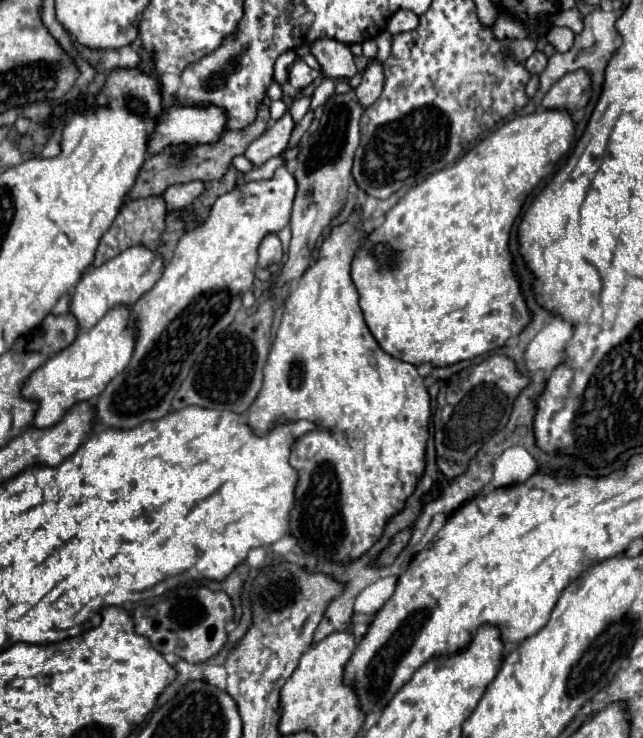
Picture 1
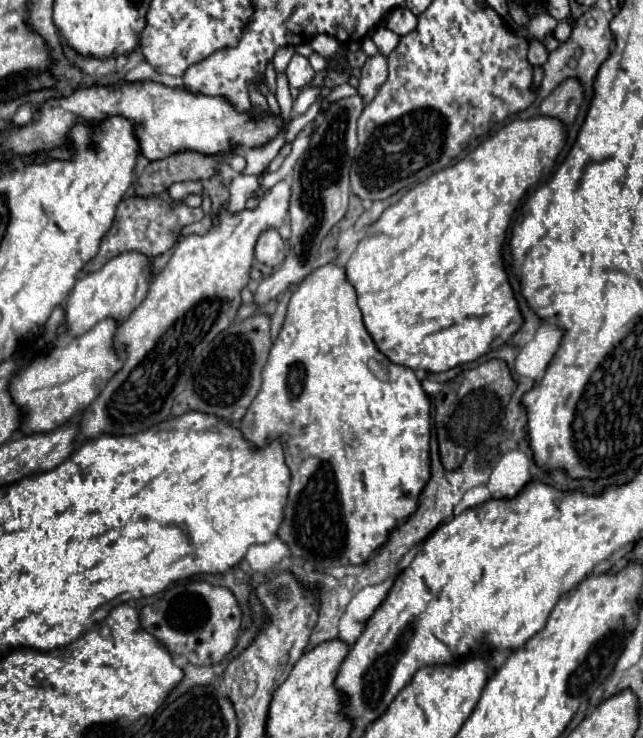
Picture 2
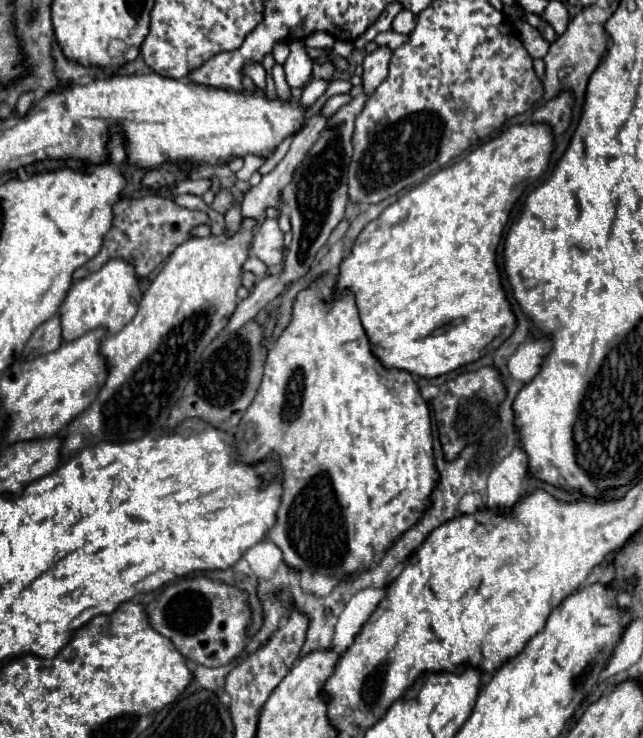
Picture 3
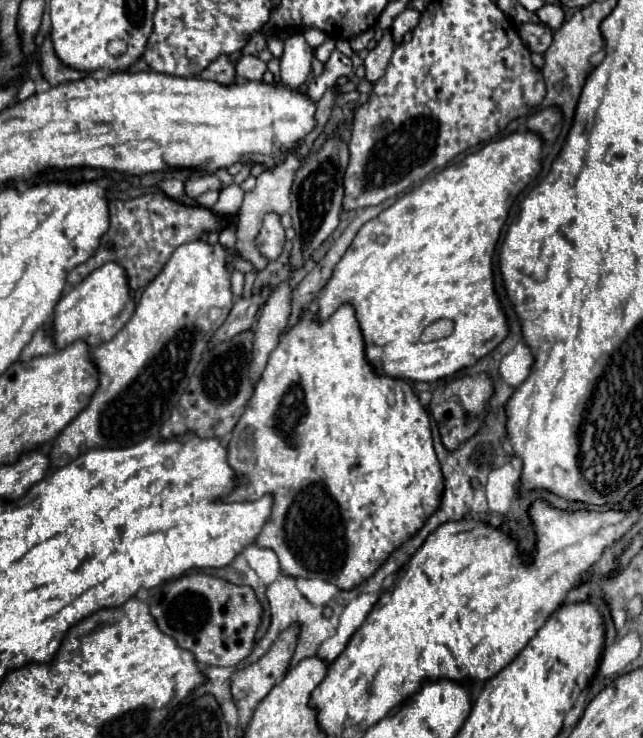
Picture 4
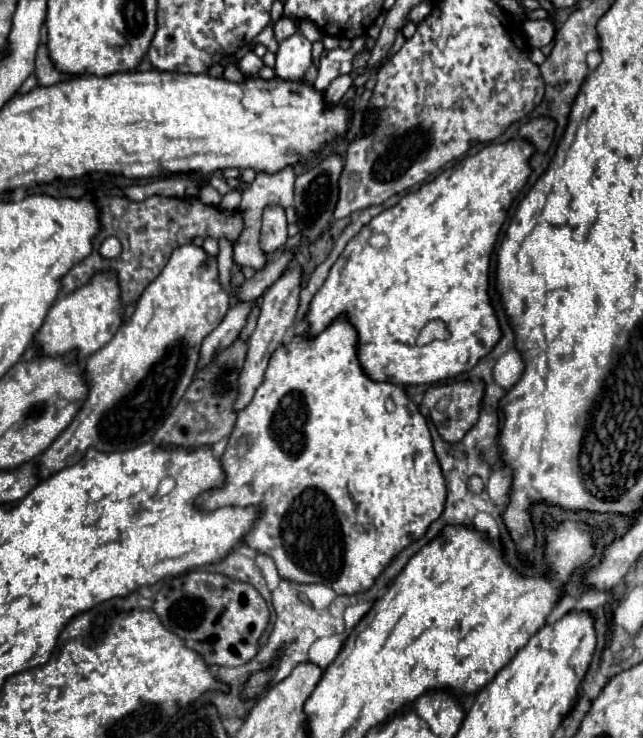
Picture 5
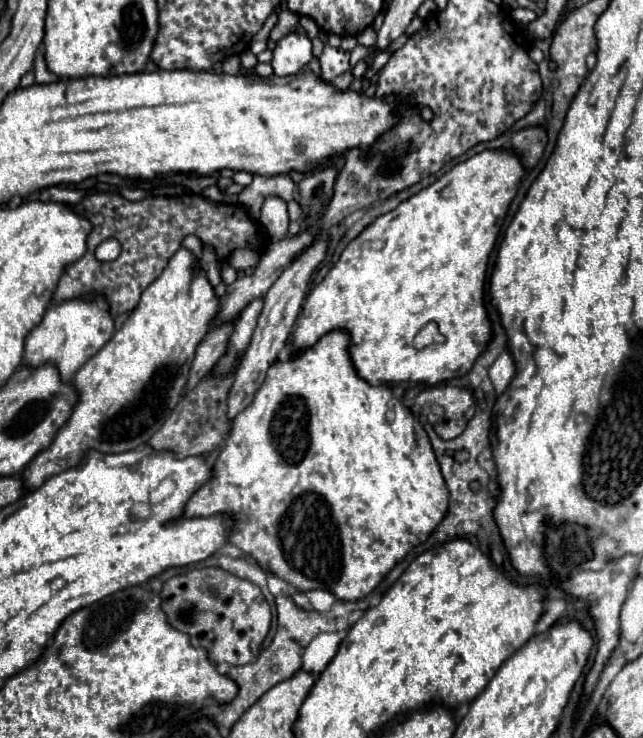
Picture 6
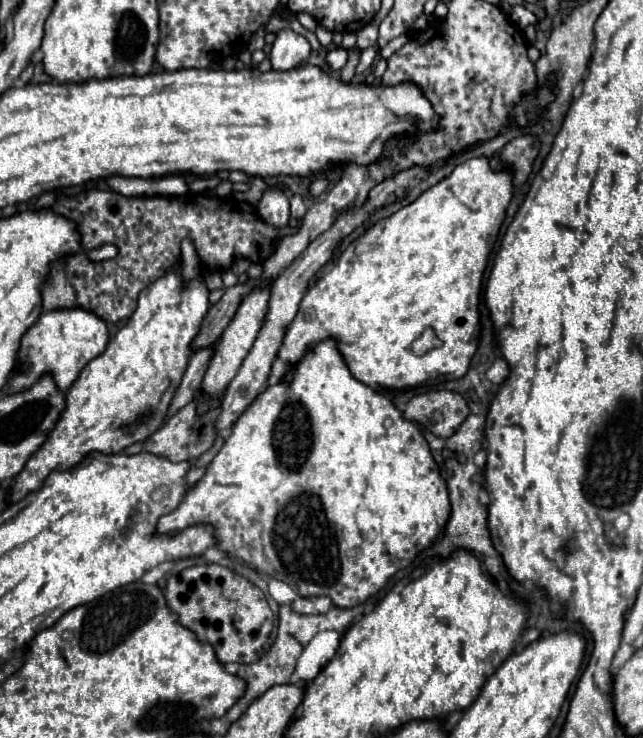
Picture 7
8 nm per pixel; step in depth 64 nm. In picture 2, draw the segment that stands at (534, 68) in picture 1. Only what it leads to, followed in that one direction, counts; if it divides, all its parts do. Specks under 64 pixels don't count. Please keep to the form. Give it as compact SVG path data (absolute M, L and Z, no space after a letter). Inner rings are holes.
M530 40L530 50L528 50L528 62L532 66L544 66L544 60L548 58L548 52L544 48L542 42L538 40Z

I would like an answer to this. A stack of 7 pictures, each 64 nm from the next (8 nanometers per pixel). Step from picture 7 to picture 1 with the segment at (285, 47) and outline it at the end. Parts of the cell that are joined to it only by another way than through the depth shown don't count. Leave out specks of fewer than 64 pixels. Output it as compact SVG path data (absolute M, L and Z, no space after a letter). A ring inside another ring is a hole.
M296 60L290 68L290 74L288 74L288 82L296 88L296 90L302 90L306 88L308 84L312 84L318 76L318 70L310 68L304 60Z

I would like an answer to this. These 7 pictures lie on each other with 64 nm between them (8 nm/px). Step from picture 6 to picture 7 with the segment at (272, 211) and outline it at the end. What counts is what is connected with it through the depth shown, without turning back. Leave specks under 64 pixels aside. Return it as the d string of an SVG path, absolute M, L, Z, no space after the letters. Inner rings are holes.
M274 188L266 190L260 204L258 204L258 216L266 224L272 224L274 228L288 226L288 218L290 218L288 196L280 190L274 190Z

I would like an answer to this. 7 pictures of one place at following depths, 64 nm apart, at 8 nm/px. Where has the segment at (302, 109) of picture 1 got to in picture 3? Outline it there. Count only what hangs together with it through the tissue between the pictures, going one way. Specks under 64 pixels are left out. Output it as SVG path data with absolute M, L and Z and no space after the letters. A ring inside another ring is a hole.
M312 80L306 88L304 88L304 92L302 92L302 96L300 96L300 106L302 108L308 108L308 106L312 106L322 94L324 94L324 90L326 90L326 86L328 86L328 82L326 80Z

